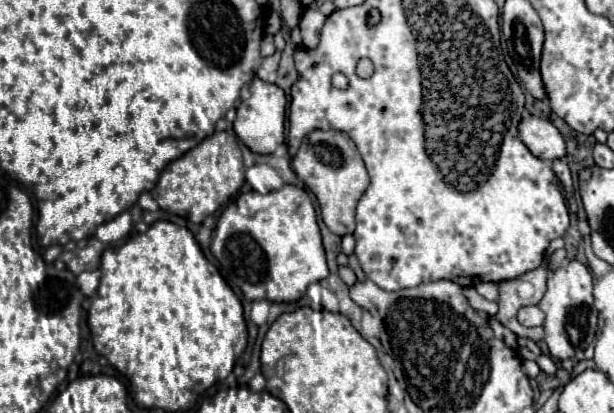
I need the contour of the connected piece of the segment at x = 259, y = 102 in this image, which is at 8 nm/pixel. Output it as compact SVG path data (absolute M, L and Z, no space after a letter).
M255 78L251 82L251 96L247 100L239 102L237 118L233 122L235 134L251 152L273 154L277 150L277 146L283 144L283 140L285 140L285 104L287 104L287 100L279 86L261 82L259 78Z

